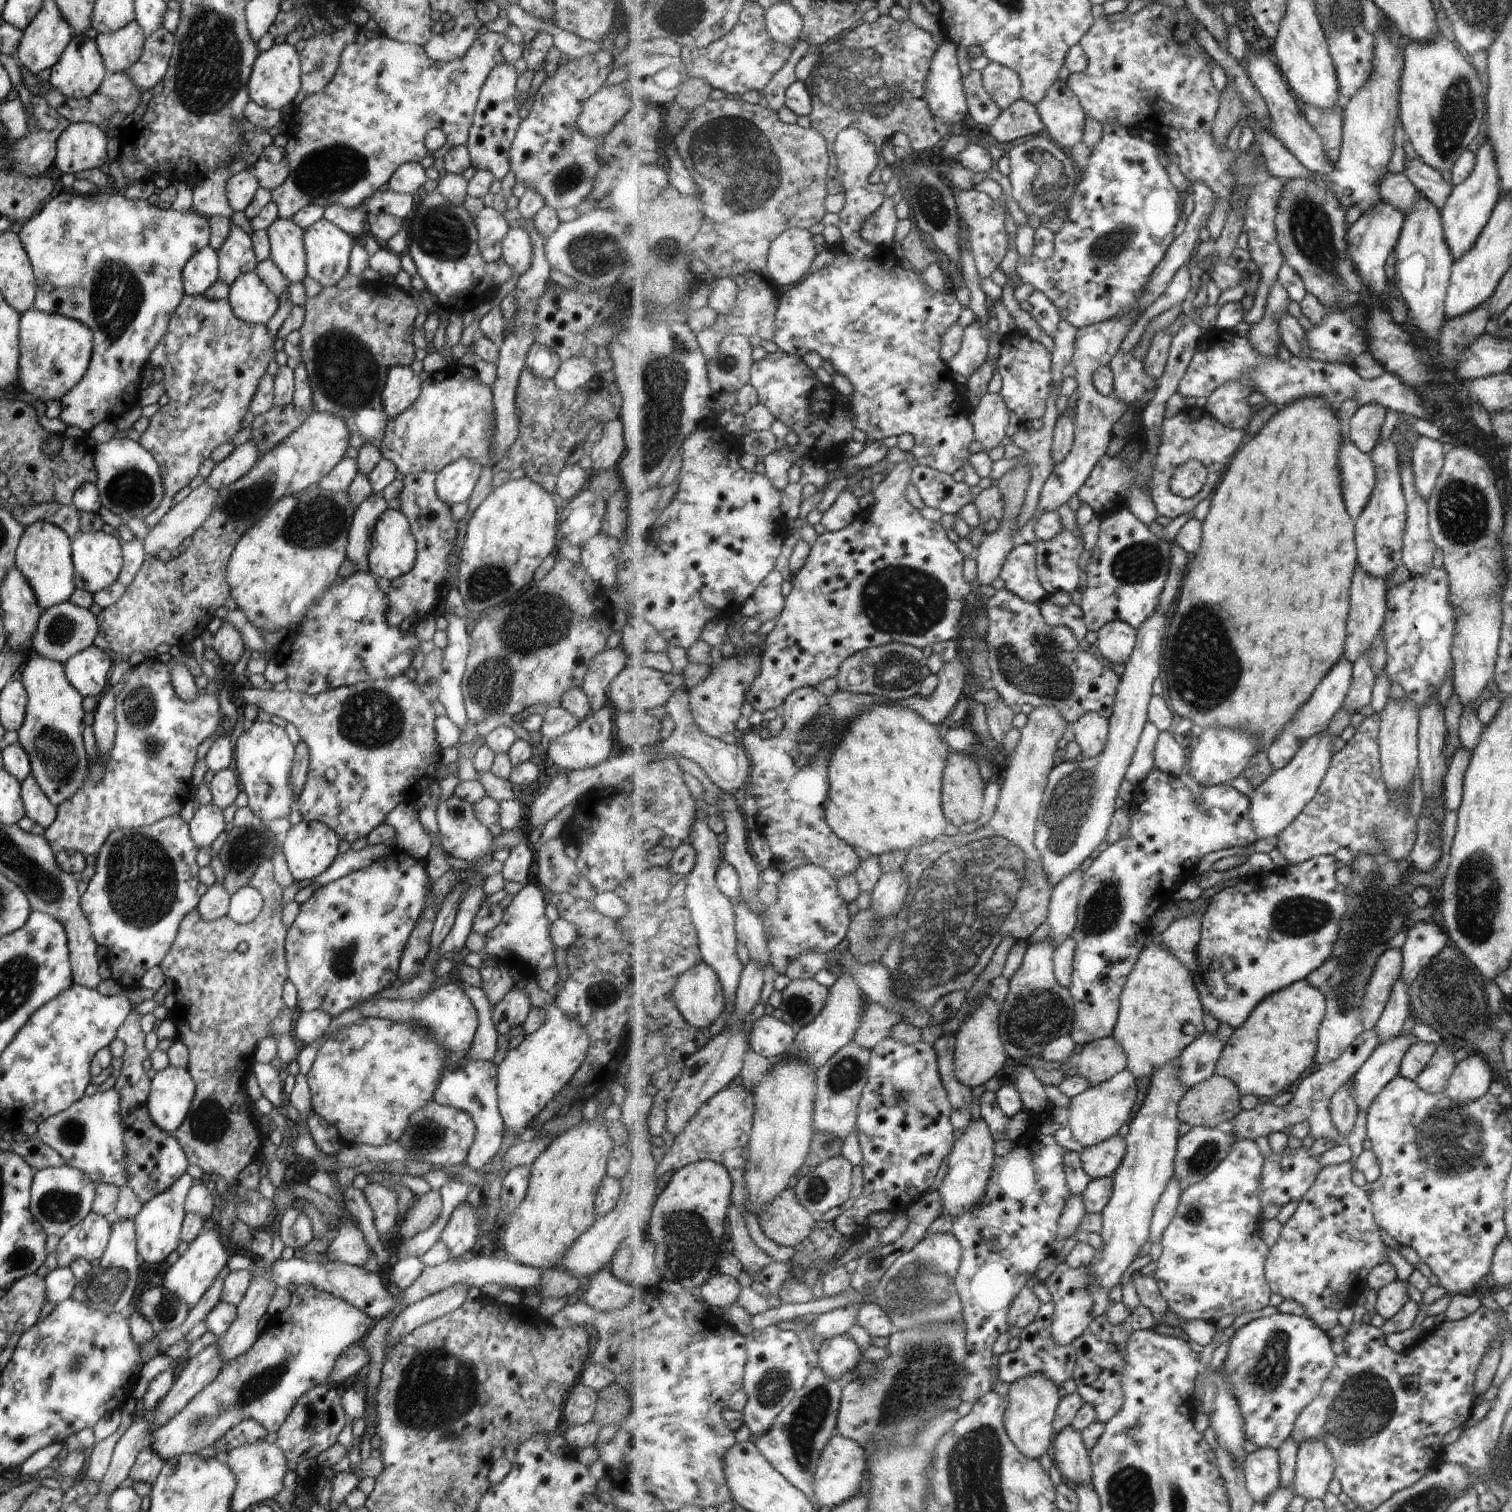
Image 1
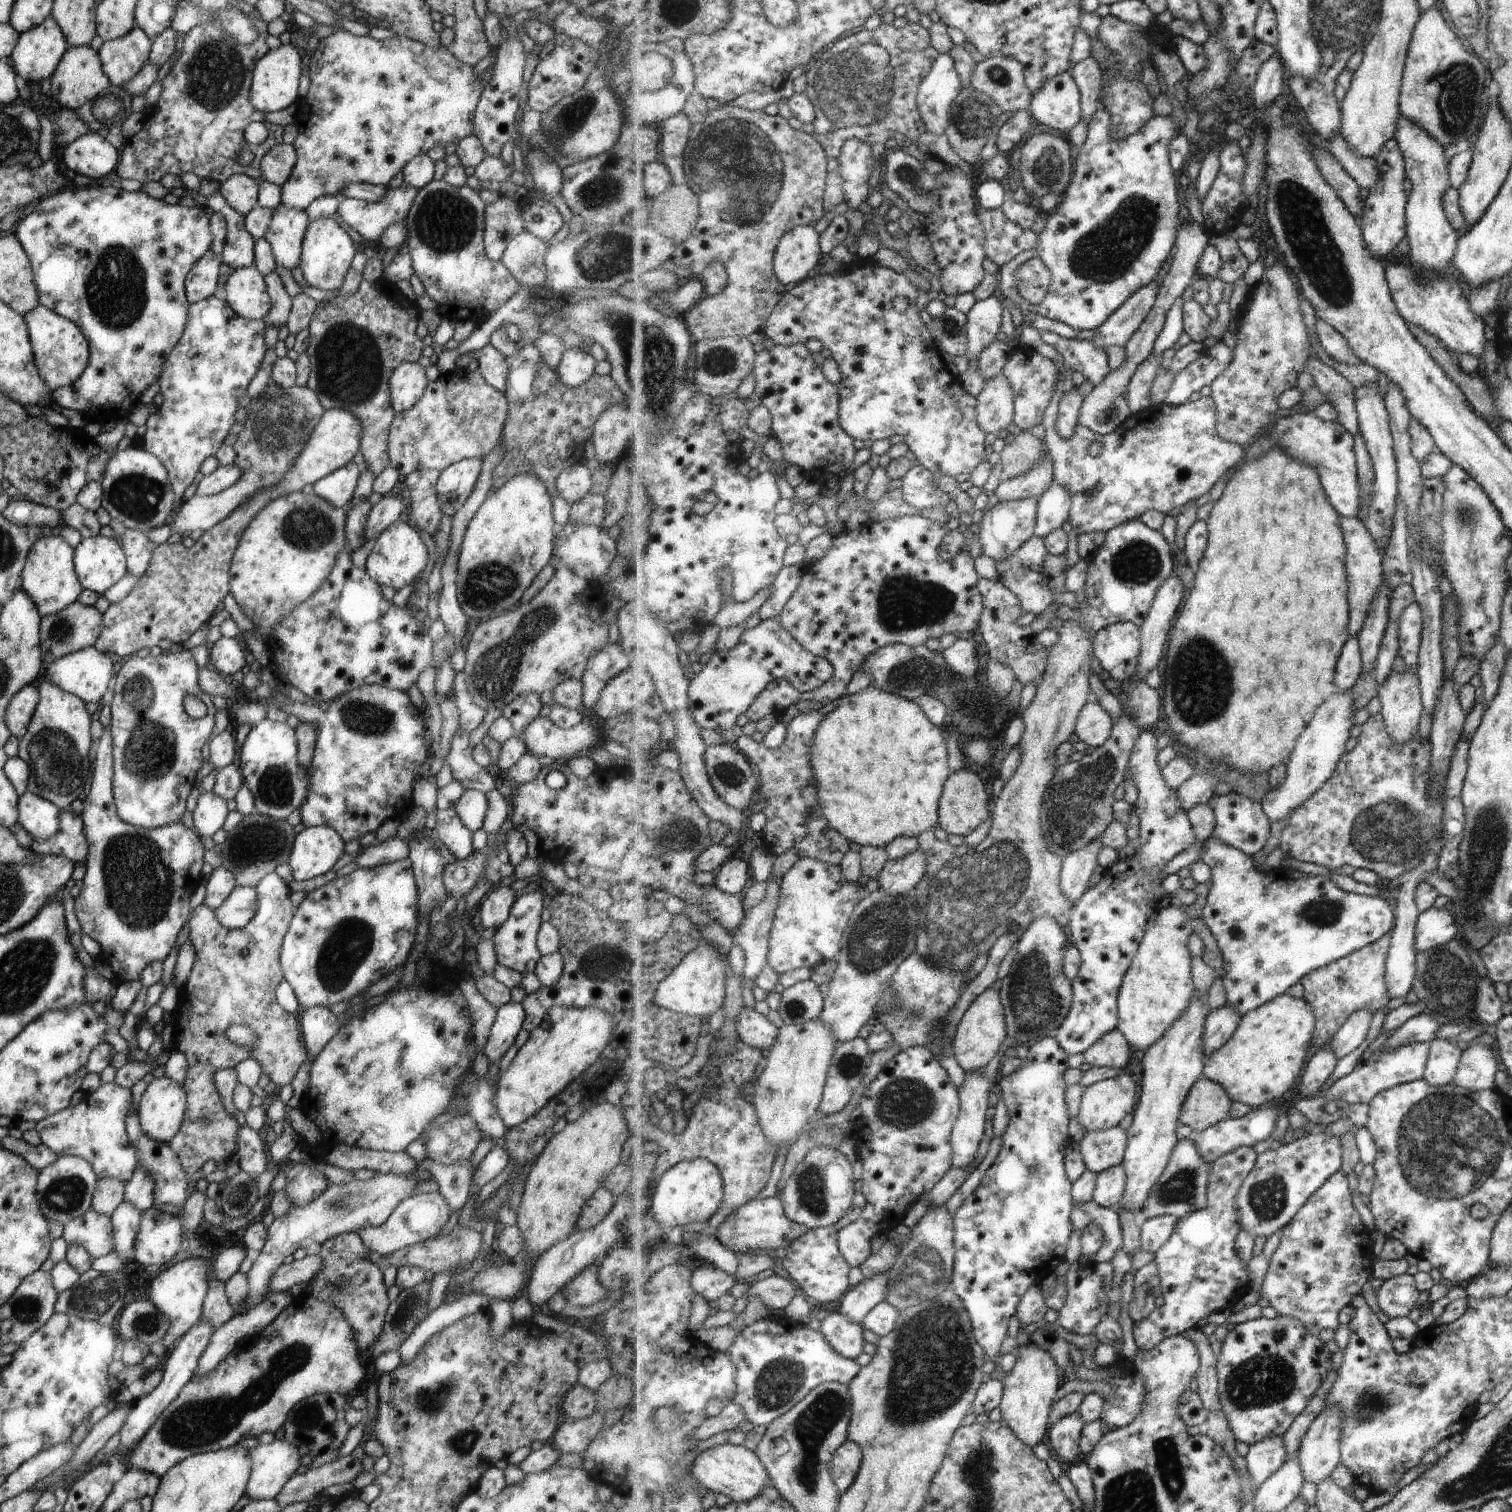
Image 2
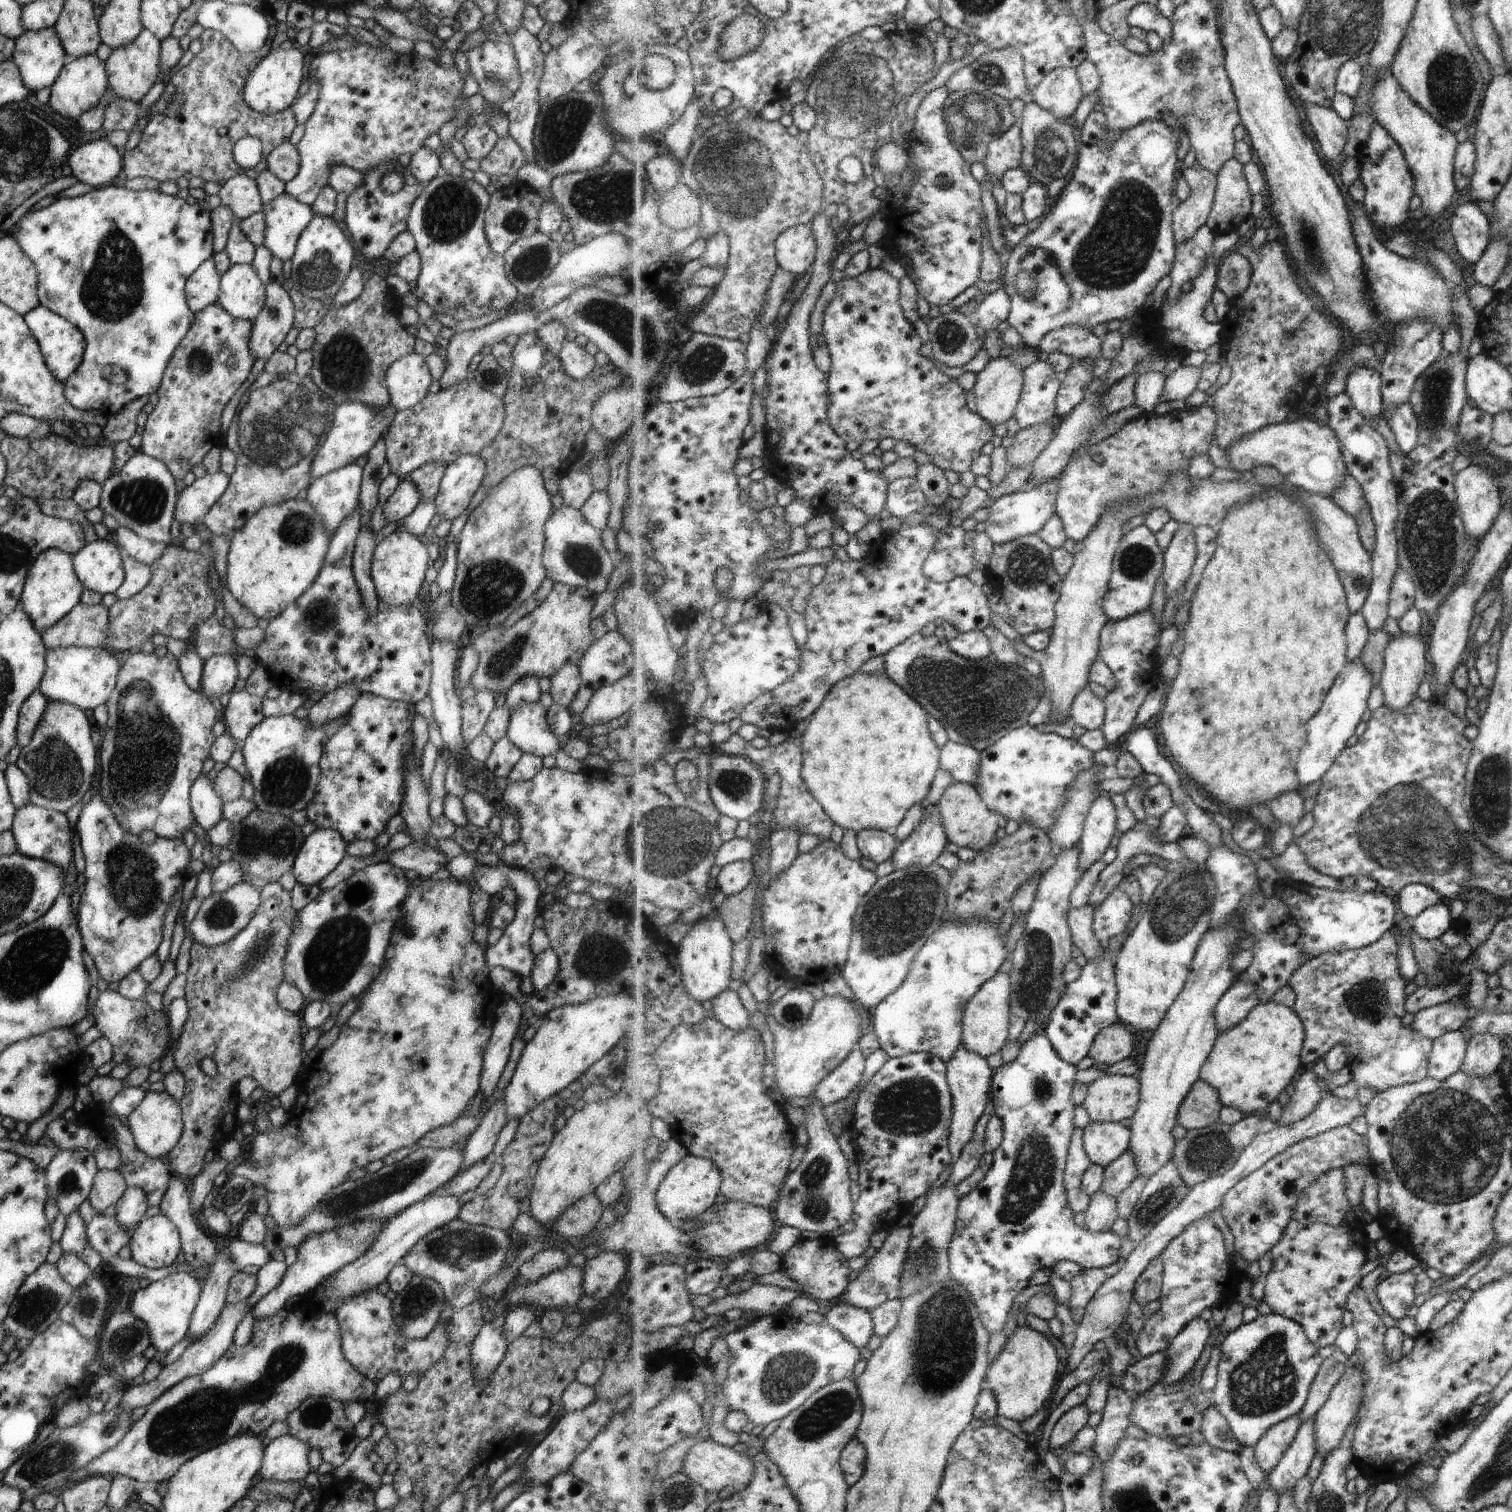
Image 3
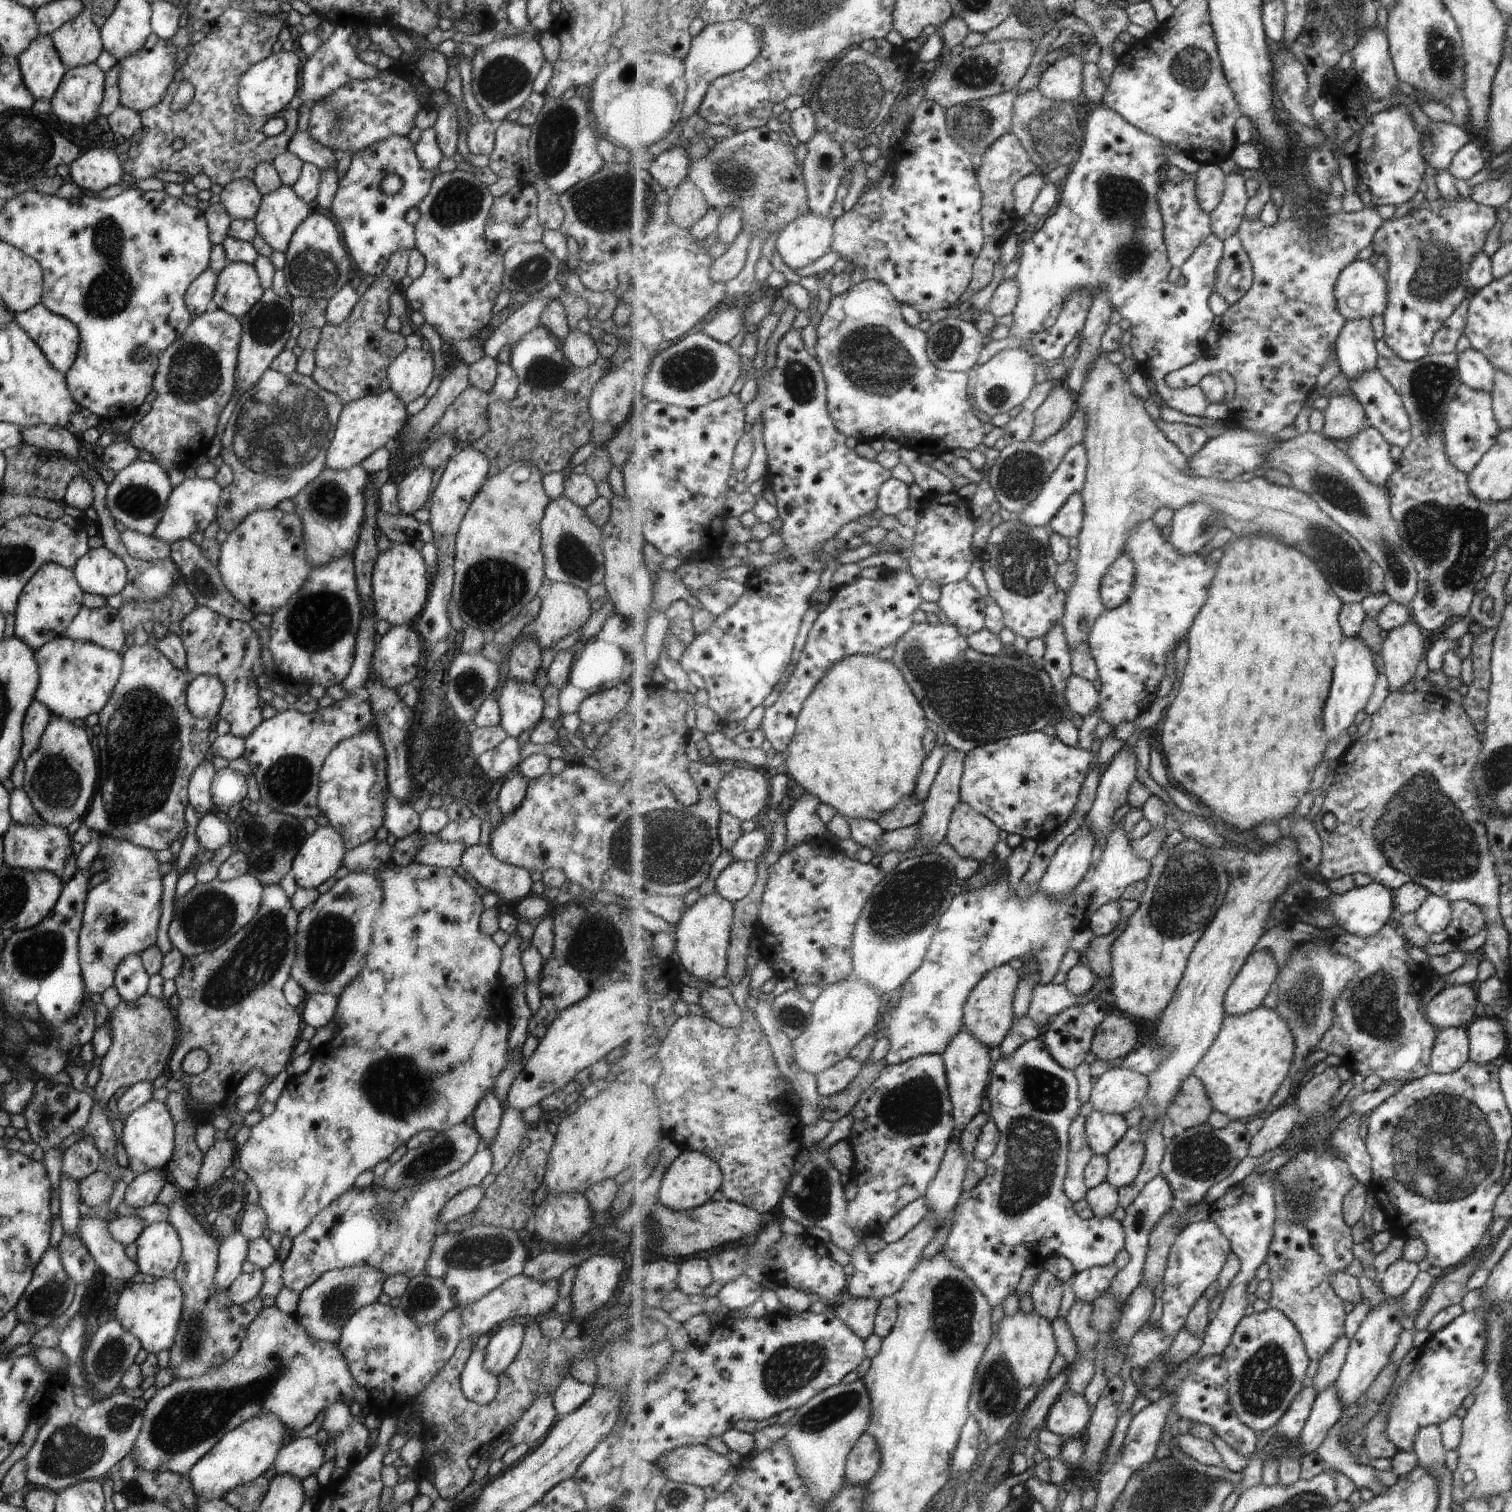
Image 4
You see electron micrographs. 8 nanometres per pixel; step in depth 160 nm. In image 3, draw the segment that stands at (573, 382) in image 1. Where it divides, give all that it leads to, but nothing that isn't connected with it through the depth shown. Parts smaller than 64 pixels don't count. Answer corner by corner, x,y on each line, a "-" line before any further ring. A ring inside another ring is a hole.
563,341
557,357
567,376
574,379
585,378
600,359
599,356
589,355
575,341

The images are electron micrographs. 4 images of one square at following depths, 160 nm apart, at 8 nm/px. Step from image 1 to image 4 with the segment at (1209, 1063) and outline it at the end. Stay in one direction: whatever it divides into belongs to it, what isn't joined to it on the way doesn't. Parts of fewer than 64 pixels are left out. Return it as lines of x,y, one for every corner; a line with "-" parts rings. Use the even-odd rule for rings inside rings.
1271,949
1253,951
1227,993
1227,1015
1247,1014
1261,1007
1275,986
1280,967

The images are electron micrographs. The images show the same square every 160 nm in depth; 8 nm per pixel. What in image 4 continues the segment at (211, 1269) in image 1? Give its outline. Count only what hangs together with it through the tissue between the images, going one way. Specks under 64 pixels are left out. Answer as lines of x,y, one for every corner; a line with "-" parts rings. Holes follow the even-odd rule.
171,1276
155,1279
151,1283
133,1283
119,1293
114,1314
119,1324
140,1342
147,1353
157,1354
171,1346
180,1317
183,1295

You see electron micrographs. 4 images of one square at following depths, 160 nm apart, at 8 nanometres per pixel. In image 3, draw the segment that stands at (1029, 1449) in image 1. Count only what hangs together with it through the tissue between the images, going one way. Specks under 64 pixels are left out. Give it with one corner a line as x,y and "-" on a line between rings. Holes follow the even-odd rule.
1025,1324
1014,1331
1005,1348
990,1364
985,1388
996,1394
998,1414
1020,1423
1039,1412
1043,1404
1053,1396
1063,1366
1063,1359
1057,1356
1055,1346
1047,1337

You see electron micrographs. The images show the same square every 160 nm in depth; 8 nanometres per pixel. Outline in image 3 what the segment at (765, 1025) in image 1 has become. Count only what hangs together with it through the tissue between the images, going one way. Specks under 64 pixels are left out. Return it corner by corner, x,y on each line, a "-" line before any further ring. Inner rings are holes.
724,990
720,995
714,996
708,1005
715,1014
715,1018
727,1025
727,1028
742,1031
751,1027
749,1011
741,1004
741,1000
735,991

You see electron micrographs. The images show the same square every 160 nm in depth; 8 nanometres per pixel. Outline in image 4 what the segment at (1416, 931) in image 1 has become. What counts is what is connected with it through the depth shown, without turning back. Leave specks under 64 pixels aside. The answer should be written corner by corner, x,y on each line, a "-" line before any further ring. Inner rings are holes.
1430,893
1416,910
1417,923
1425,934
1441,932
1448,926
1450,919
1450,900
1444,896

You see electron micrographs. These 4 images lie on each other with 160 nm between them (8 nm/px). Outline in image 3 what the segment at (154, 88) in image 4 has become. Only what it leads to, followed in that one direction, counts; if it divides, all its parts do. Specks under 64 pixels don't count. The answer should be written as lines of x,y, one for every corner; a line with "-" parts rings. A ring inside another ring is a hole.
142,28
131,44
114,48
104,62
106,82
108,87
119,98
124,98
138,104
139,100
156,82
159,70
160,40
157,40
149,30

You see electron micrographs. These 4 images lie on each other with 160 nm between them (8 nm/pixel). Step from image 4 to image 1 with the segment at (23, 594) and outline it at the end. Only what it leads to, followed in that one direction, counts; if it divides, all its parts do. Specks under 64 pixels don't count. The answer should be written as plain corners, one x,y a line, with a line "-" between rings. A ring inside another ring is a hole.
37,521
24,527
14,550
14,566
19,569
23,578
29,583
41,610
67,601
75,588
70,541
71,538
58,526

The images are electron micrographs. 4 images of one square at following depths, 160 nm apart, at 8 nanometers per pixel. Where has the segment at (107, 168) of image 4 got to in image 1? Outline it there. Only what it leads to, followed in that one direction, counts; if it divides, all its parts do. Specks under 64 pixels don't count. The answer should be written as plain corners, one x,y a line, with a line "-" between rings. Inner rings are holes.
69,123
56,140
53,166
62,173
104,169
109,140
104,128
91,123

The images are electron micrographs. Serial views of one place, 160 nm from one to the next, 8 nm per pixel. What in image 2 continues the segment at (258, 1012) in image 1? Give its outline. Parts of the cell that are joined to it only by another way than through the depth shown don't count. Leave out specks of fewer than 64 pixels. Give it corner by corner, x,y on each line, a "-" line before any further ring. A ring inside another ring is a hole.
274,872
266,874
259,880
259,882
254,886
256,890
256,911
255,914
251,917
251,920
243,927
237,930
229,930
224,926
221,926
217,919
213,918
212,910
207,908
205,905
201,904
194,908
191,912
191,916
188,918
189,922
187,922
187,926
189,926
189,934
188,938
191,940
193,948
194,948
194,961
192,967
189,972
189,976
186,978
184,985
181,989
178,990
178,1001
176,1007
173,1010
173,1022
171,1022
172,1032
173,1032
173,1043
175,1044
175,1048
178,1051
181,1051
184,1059
187,1063
186,1068
186,1077
184,1083
182,1084
184,1090
184,1096
186,1098
185,1112
183,1113
183,1118
181,1121
181,1126
179,1126
179,1130
171,1137
171,1140
167,1142
171,1150
179,1157
181,1166
183,1167
184,1172
188,1177
196,1176
196,1173
200,1173
200,1168
203,1162
209,1159
214,1159
215,1161
222,1159
228,1162
229,1159
233,1159
233,1154
236,1150
236,1132
238,1129
238,1122
224,1109
224,1104
220,1099
219,1093
213,1084
213,1073
217,1069
223,1068
233,1068
239,1061
243,1059
253,1059
259,1064
259,1068
262,1074
268,1076
268,1080
274,1083
274,1086
285,1086
285,1084
289,1084
293,1076
295,1076
295,1072
297,1072
297,1068
301,1066
301,1064
306,1060
306,1048
302,1043
302,1039
300,1038
300,1028
298,1022
298,1014
291,1014
285,1012
276,1001
275,998
275,987
281,979
283,979
282,970
279,964
279,955
280,948
282,945
282,938
284,934
288,931
288,924
291,920
291,917
294,915
296,908
291,905
291,901
289,895
291,893
287,883
279,878
-
233,1025
243,1025
249,1027
256,1034
256,1041
254,1045
248,1049
246,1046
241,1046
235,1044
233,1041
227,1040
225,1036
225,1031
233,1026

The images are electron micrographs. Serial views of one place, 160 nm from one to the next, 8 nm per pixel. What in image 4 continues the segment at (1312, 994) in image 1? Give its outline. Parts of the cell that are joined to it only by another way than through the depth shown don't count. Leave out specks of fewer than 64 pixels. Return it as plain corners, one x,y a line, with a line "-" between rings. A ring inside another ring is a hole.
1261,1006
1247,1014
1227,1015
1210,1051
1193,1071
1193,1075
1203,1081
1215,1111
1226,1114
1231,1121
1255,1119
1259,1114
1265,1114
1263,1110
1288,1079
1295,1051
1295,1037
1288,1022
1275,1009

